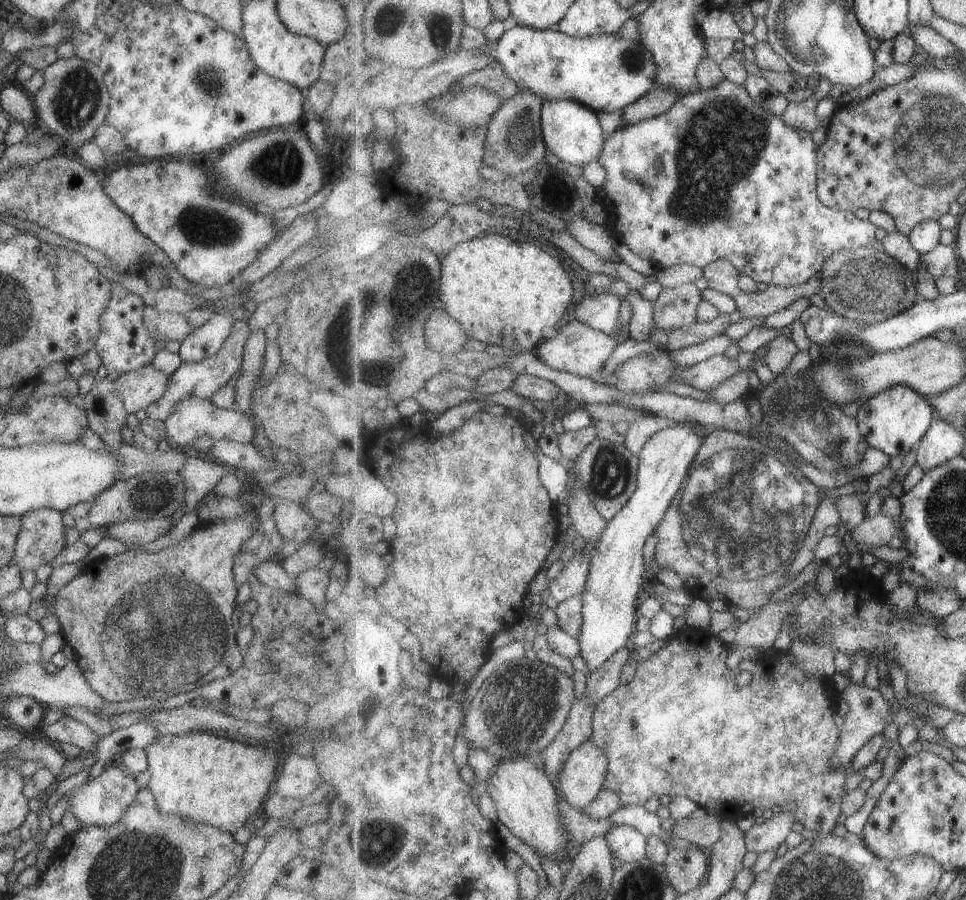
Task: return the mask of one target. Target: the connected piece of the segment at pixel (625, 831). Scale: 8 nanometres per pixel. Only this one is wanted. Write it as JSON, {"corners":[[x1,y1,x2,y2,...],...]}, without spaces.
{"corners":[[617,825,606,836,618,863,633,863,648,856,648,837,632,825]]}

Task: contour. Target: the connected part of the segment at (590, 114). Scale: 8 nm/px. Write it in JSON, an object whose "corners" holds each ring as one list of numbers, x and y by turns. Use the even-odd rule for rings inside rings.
{"corners":[[546,100,545,107,543,108,543,125,549,152,558,156,565,165,573,164,583,167,588,162,592,162,594,158,600,159,603,155,607,140,606,132,604,132,604,126,600,122,598,113,588,105,577,100]]}

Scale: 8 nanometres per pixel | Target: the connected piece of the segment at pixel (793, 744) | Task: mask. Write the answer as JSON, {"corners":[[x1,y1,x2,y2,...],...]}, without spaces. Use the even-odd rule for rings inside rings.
{"corners":[[688,626,686,630,690,630,690,636,679,638,676,635,671,638,664,648,639,664,633,681,626,685,620,685,620,688,617,688,598,705,595,712,595,733,592,739,608,753,611,760,605,789,612,789,620,794,623,806,646,806,652,797,659,797,662,794,672,797,684,795,692,797,692,800,695,800,708,812,719,813,723,819,733,820,738,820,749,814,758,815,761,811,774,808,778,804,784,809,793,811,797,815,798,822,802,823,806,829,812,829,818,835,834,832,843,813,843,802,848,796,846,780,848,780,848,768,850,767,846,765,837,767,833,763,838,745,842,740,841,728,838,727,836,720,842,693,834,688,831,680,808,674,802,666,794,662,794,654,784,654,784,658,780,654,772,656,772,660,774,660,772,668,766,668,764,660,749,658,744,659,737,669,730,670,728,668,728,656,732,651,730,645,722,642,710,628],[746,671,751,672,753,681,745,687,740,687,738,686,738,676]]}

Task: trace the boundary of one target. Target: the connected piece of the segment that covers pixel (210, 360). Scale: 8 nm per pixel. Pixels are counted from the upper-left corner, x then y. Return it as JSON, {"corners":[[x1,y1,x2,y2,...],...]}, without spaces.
{"corners":[[236,319,228,338,225,338,224,344,222,344,216,354,198,362,182,361,178,369,169,376,166,392,156,402,147,406,148,416,151,419,163,422,172,412,175,404,185,396,196,395,203,399,212,398,221,386,224,386,228,381,232,381,232,374,236,374,241,369,243,348,251,330,252,328,247,321]]}

